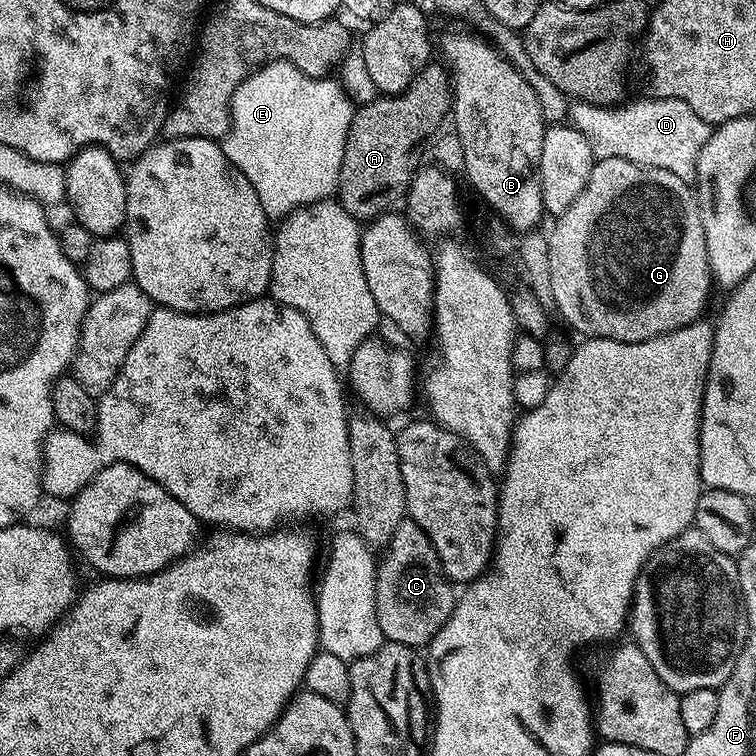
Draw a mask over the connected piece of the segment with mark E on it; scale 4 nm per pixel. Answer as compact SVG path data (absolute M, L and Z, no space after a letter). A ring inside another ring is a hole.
M272 60L258 71L251 72L238 90L234 90L230 111L232 124L222 140L224 153L232 167L242 170L246 182L254 186L259 208L268 215L269 221L279 222L294 210L329 199L337 191L346 134L354 111L354 103L339 79L302 74L302 70L290 62Z

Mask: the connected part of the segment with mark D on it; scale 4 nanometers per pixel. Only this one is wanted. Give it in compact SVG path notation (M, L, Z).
M665 96L651 99L636 100L623 106L576 102L570 108L570 123L584 135L586 142L590 142L596 160L626 158L635 164L670 170L670 174L678 174L678 178L695 181L696 160L702 146L706 146L712 136L713 125L698 118L686 102Z

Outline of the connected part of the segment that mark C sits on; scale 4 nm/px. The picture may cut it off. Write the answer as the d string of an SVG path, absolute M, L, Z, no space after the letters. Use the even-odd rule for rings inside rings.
M411 519L401 520L396 535L383 549L384 557L379 557L376 570L378 626L382 626L385 641L417 650L432 643L432 637L448 621L458 599L452 581L440 568L438 554L431 542L421 539L420 544L415 544L404 537L420 535L420 528L413 525Z

